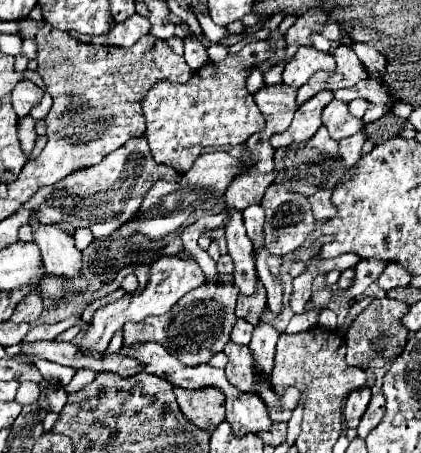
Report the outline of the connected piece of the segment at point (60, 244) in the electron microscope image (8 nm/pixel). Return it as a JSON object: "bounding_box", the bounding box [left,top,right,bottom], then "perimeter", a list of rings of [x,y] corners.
{"bounding_box":[29,212,87,290],"perimeter":[[[31,212],[29,224],[33,228],[33,240],[41,248],[47,274],[63,276],[73,282],[73,290],[85,290],[87,280],[79,274],[81,252],[73,244],[73,236],[59,224],[43,224],[37,220],[39,212]]]}

